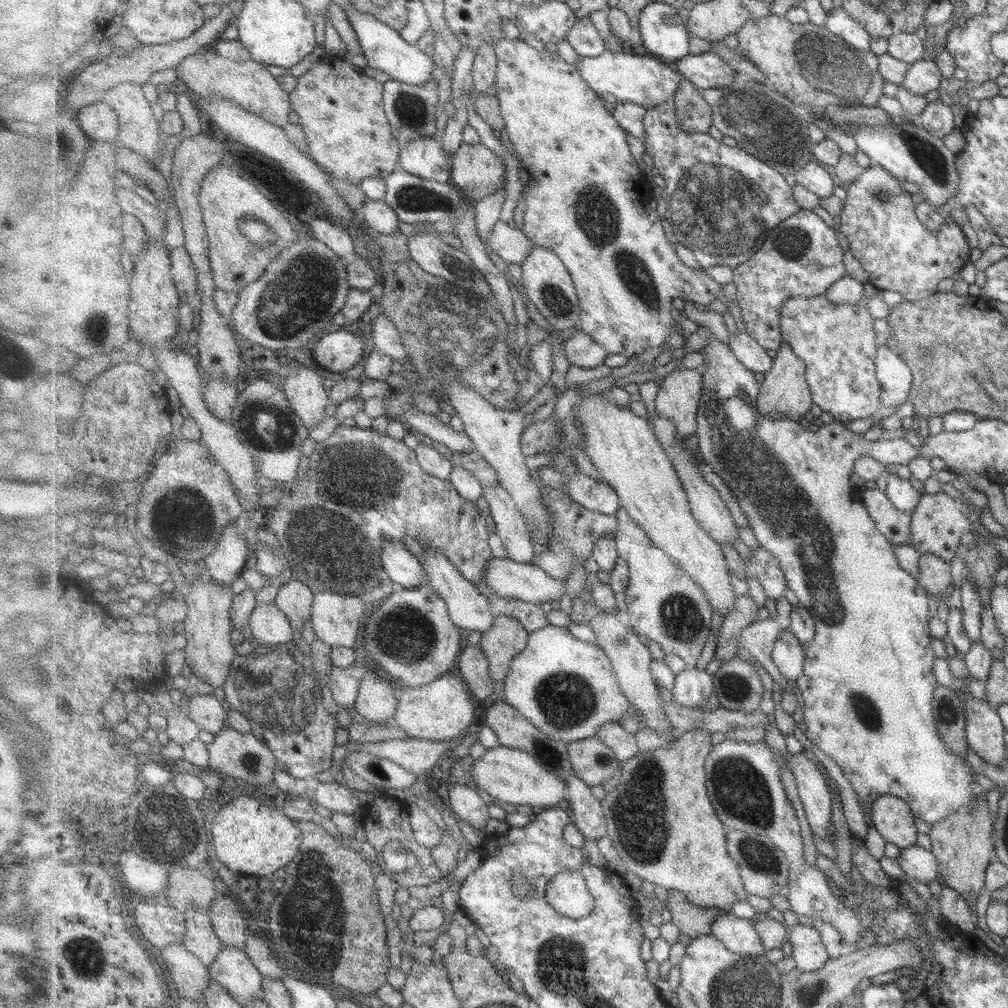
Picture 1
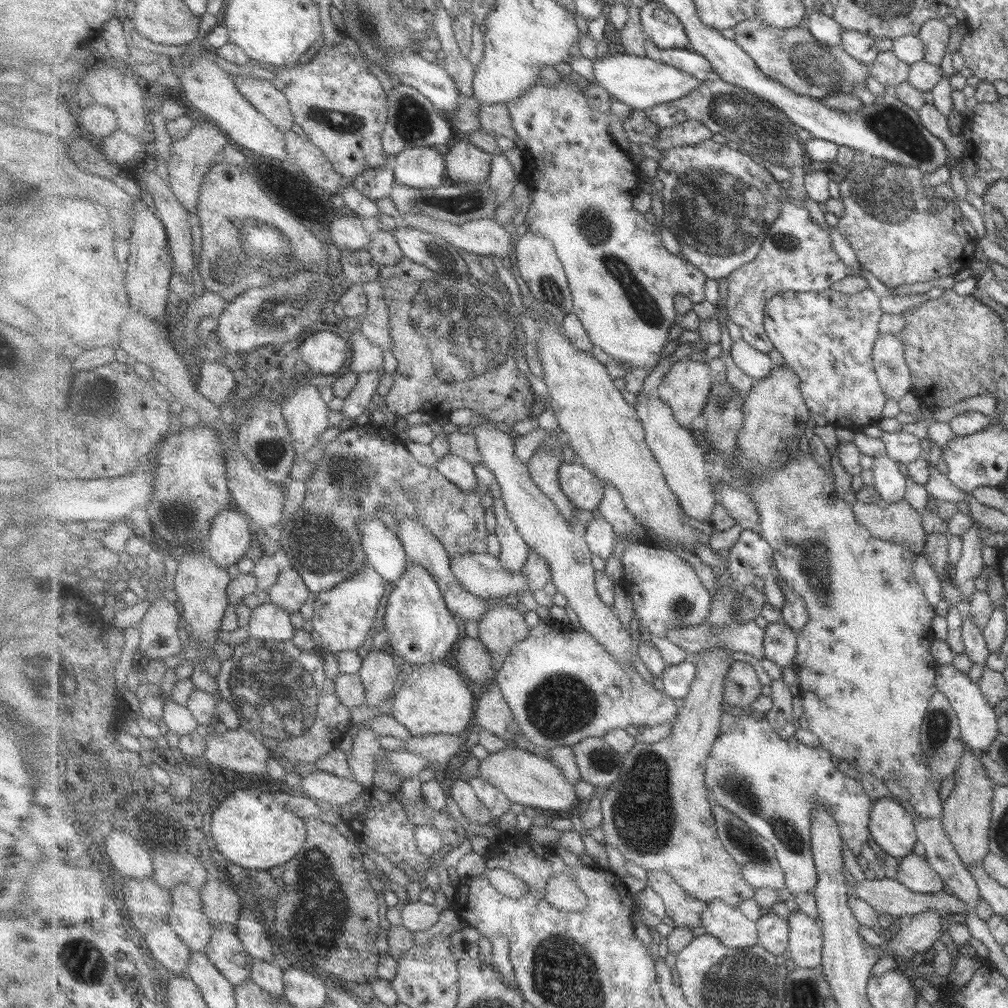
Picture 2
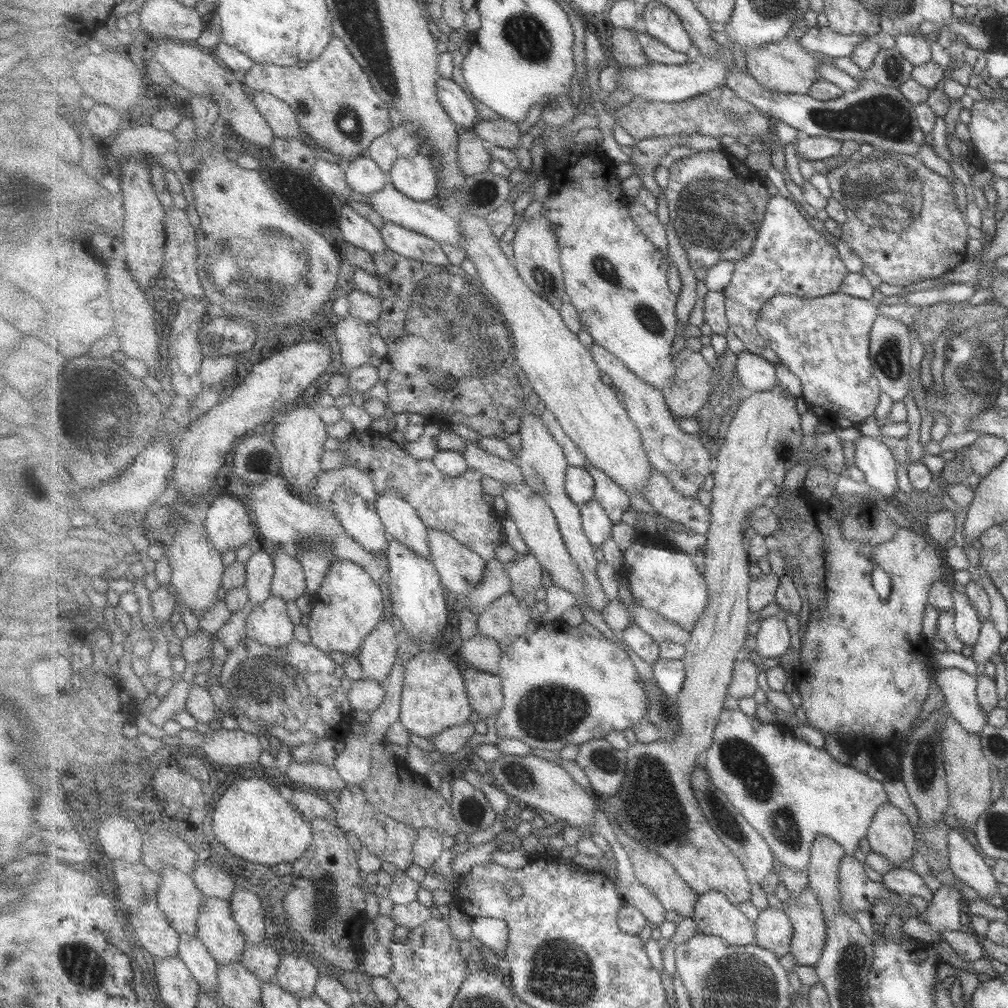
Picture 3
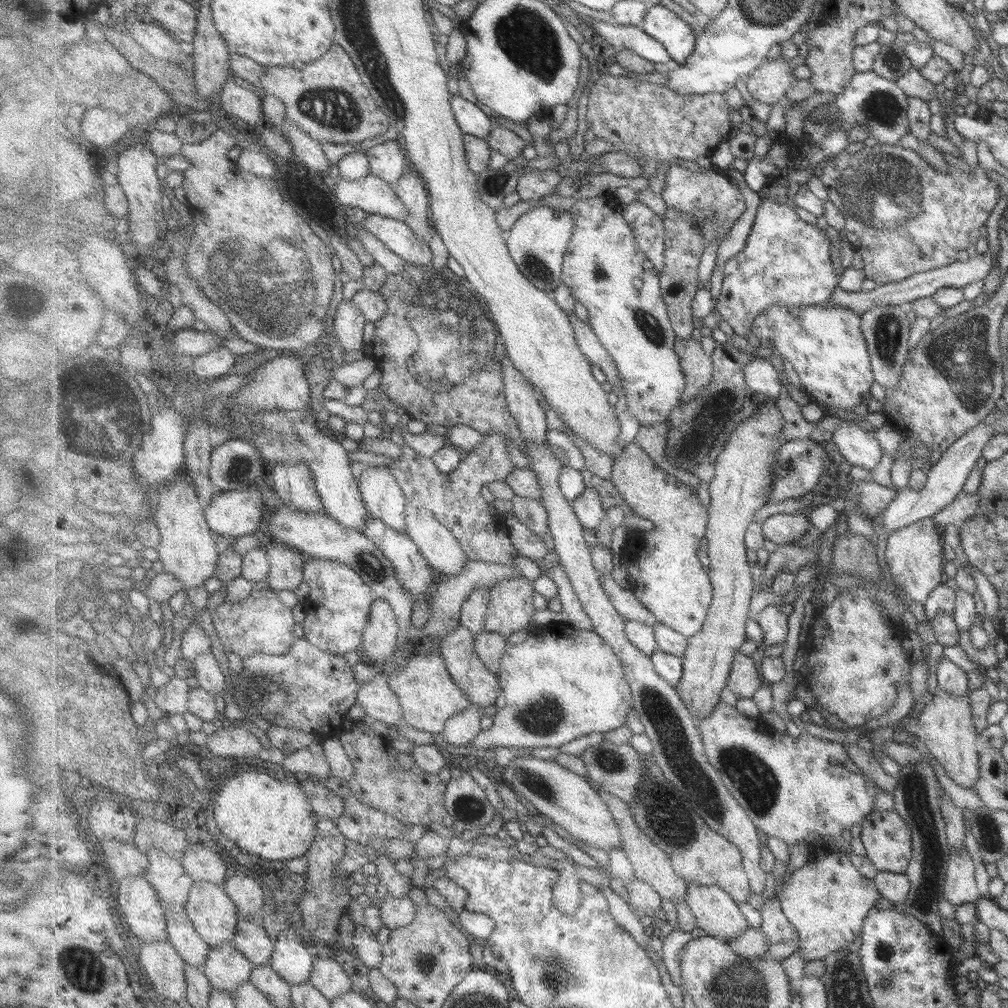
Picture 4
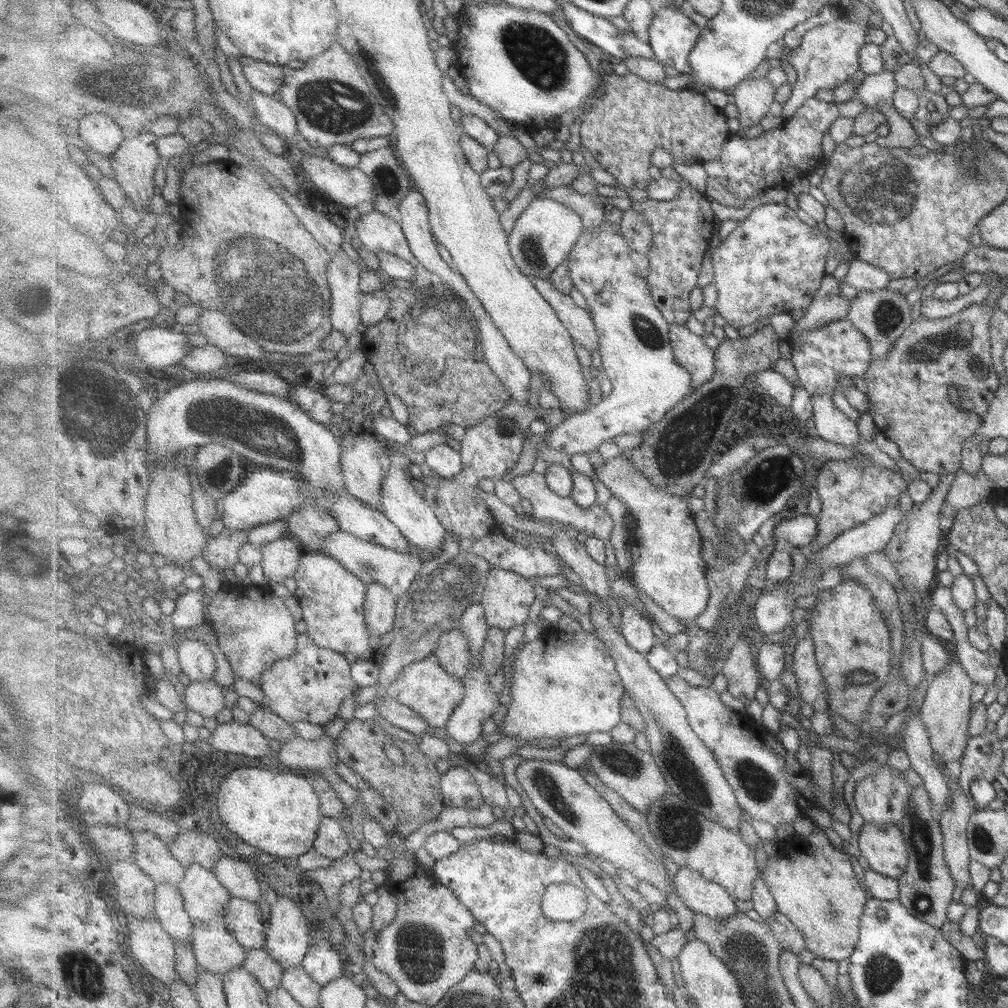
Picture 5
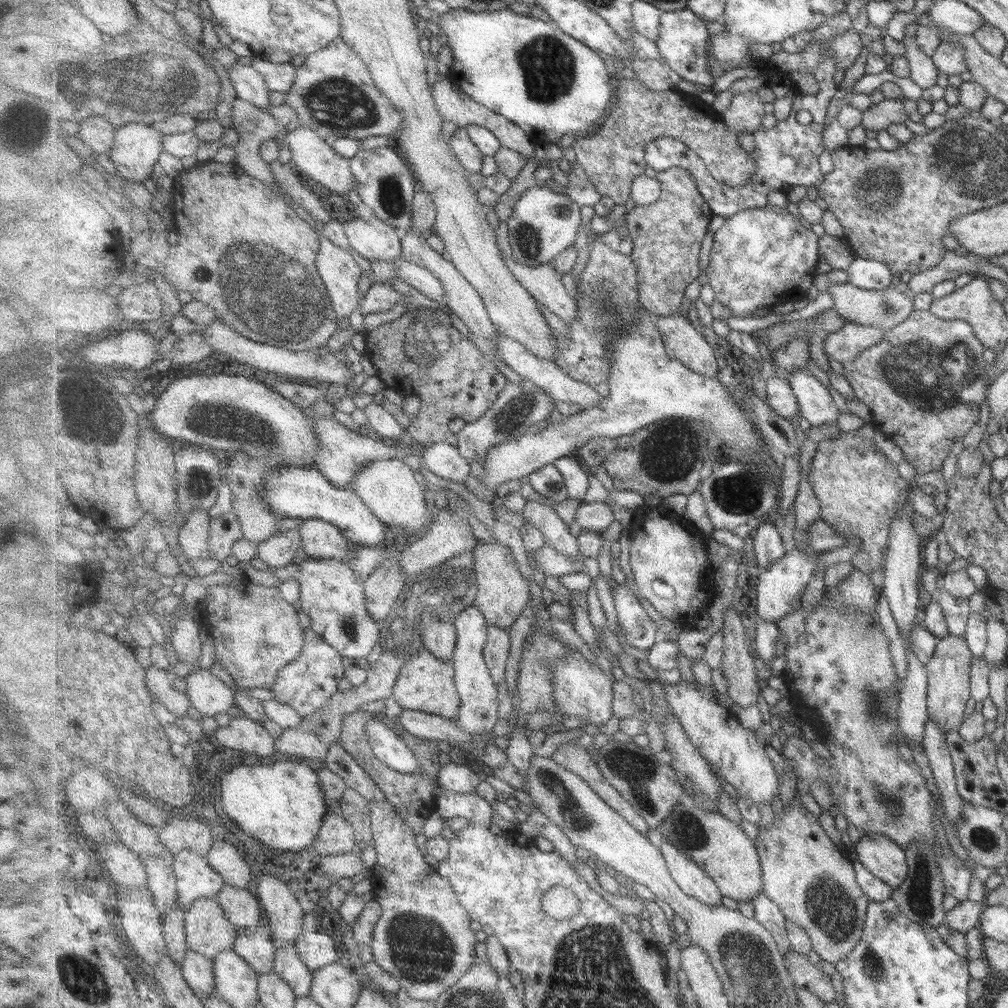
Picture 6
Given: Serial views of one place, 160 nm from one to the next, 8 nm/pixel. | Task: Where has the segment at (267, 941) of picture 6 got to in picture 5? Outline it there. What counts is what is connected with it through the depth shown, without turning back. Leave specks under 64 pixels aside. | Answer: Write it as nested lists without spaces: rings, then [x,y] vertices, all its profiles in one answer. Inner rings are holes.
[[[265,947],[247,950],[244,962],[245,969],[254,973],[268,992],[282,986],[284,968],[269,954]]]

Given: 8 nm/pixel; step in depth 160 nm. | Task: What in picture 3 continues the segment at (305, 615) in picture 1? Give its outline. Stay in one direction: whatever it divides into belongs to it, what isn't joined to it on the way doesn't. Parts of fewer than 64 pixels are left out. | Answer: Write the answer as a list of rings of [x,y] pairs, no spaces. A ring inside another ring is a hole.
[[[271,547],[272,555],[274,556],[275,572],[272,580],[272,596],[281,598],[287,602],[296,601],[300,596],[306,594],[306,573],[302,564],[290,554],[287,555],[283,548]]]

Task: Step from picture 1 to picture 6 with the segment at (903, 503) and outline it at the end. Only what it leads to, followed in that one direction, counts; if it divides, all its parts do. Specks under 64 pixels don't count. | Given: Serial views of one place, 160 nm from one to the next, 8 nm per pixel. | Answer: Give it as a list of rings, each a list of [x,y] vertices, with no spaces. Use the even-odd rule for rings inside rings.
[[[799,369],[791,373],[789,384],[797,397],[800,416],[805,418],[812,428],[823,424],[837,424],[839,408],[831,398],[831,392],[810,372]]]

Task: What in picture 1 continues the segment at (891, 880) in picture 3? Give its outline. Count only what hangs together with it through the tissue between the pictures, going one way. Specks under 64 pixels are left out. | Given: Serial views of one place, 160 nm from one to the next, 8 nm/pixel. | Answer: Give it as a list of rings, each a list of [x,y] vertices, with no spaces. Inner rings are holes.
[[[915,844],[902,850],[896,860],[899,868],[909,879],[924,884],[931,881],[941,882],[938,861],[932,850],[925,850]]]

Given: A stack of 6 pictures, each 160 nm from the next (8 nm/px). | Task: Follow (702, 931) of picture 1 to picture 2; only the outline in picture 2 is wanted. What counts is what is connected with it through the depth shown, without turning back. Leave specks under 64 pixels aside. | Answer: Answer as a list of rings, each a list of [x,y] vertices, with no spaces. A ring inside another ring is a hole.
[[[646,872],[647,884],[663,897],[668,916],[675,928],[689,928],[700,932],[702,914],[708,903],[701,901],[677,884],[671,875],[663,872]]]

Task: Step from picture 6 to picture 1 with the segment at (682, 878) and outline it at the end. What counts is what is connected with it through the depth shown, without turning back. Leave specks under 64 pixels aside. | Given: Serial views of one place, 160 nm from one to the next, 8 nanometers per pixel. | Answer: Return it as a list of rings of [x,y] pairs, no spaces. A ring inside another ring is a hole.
[[[730,911],[713,922],[712,936],[721,941],[731,952],[741,956],[760,956],[766,947],[758,934],[756,922],[735,916]]]

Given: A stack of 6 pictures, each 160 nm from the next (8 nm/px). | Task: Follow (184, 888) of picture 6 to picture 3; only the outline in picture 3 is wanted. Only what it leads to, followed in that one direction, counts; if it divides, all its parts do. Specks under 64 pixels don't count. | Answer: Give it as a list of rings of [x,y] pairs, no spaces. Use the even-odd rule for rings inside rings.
[[[204,896],[197,928],[201,942],[220,966],[242,959],[247,942],[234,919],[230,901]]]

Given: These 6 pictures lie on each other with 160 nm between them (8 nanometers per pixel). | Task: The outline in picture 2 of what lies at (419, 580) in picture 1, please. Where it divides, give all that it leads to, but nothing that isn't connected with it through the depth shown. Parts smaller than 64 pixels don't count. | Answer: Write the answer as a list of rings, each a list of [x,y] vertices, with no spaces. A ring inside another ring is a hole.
[[[360,518],[358,529],[362,534],[363,546],[366,552],[368,566],[372,566],[385,580],[397,583],[406,574],[410,562],[406,548],[403,546],[399,535],[389,530],[379,518]]]

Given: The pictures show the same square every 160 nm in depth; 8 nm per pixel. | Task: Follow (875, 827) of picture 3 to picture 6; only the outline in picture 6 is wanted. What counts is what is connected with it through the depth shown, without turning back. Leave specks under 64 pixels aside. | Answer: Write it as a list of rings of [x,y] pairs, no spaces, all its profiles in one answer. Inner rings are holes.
[[[862,836],[855,845],[858,861],[873,876],[896,889],[909,876],[906,850],[887,836]]]

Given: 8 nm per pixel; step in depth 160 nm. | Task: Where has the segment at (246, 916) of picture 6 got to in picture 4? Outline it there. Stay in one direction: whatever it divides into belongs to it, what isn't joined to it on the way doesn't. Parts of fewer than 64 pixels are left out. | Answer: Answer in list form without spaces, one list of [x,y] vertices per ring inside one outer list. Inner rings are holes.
[[[239,917],[236,930],[236,937],[233,944],[240,950],[253,964],[271,964],[274,954],[274,943],[271,942],[267,934],[266,921],[259,920],[250,922]]]

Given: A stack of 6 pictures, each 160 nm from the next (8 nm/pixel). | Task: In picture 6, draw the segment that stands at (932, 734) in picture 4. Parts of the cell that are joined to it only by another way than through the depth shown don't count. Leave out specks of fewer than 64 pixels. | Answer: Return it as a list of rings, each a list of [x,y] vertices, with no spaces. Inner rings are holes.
[[[945,636],[939,639],[933,658],[926,664],[929,673],[928,713],[930,720],[940,726],[946,733],[959,727],[962,723],[965,702],[969,700],[970,688],[967,688],[967,678],[970,678],[970,649],[961,636]]]

